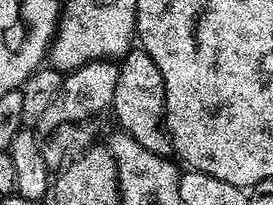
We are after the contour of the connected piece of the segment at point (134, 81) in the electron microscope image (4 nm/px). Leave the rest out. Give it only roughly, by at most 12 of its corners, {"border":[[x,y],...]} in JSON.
{"border":[[136,46],[118,64],[110,109],[138,146],[171,157],[166,86]]}

